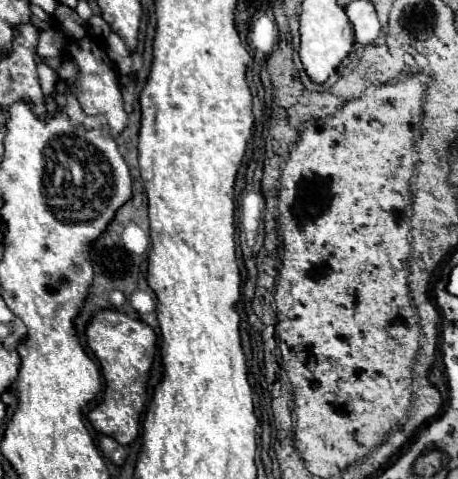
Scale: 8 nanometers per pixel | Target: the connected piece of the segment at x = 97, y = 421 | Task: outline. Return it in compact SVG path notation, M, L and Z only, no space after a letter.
M100 310L88 324L86 338L90 350L102 364L106 380L104 400L88 414L88 420L104 436L110 436L120 444L132 444L138 436L140 414L148 402L148 380L158 352L156 334L142 320L114 310Z

